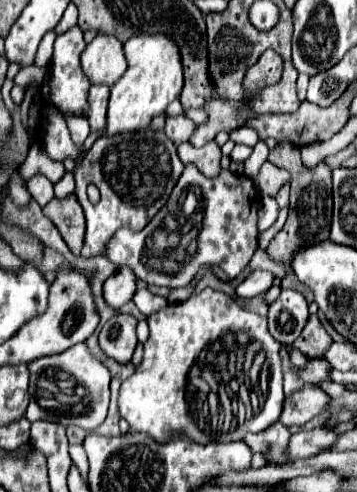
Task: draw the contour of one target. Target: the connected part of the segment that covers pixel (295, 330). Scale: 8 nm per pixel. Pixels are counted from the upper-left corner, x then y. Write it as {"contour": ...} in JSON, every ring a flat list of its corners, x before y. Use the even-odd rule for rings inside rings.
{"contour":[[281,291,279,299,269,307,269,333,281,345,293,345,307,323,307,303,297,291]]}

